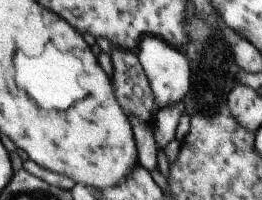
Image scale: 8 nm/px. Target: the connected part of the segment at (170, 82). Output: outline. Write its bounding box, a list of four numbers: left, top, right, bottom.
[137,37,190,110]

